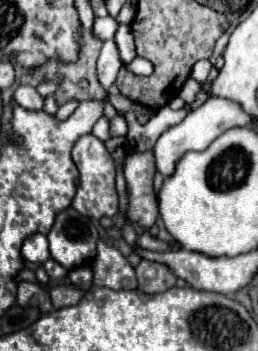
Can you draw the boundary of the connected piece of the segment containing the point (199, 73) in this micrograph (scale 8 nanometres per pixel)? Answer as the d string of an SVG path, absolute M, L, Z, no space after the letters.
M203 59L203 61L197 61L197 63L195 63L195 67L193 67L193 73L191 73L191 77L193 77L195 81L203 83L203 81L207 79L207 75L209 75L211 67L213 67L213 65L211 65L207 59Z

